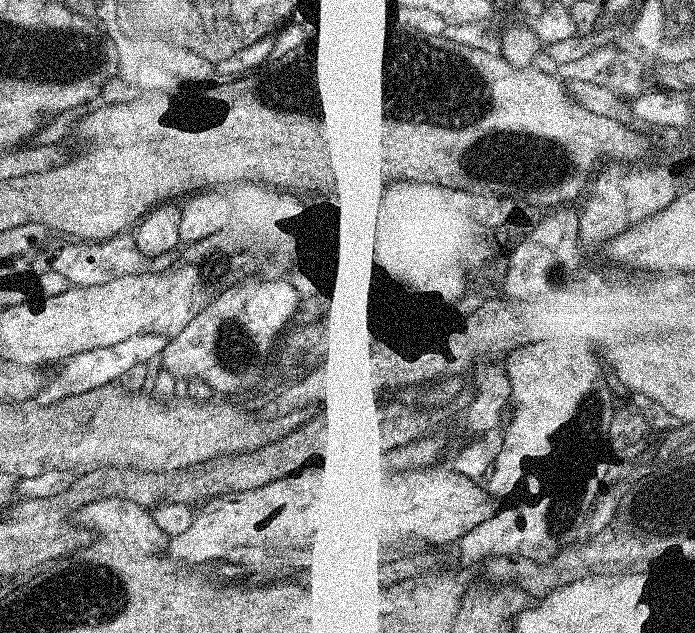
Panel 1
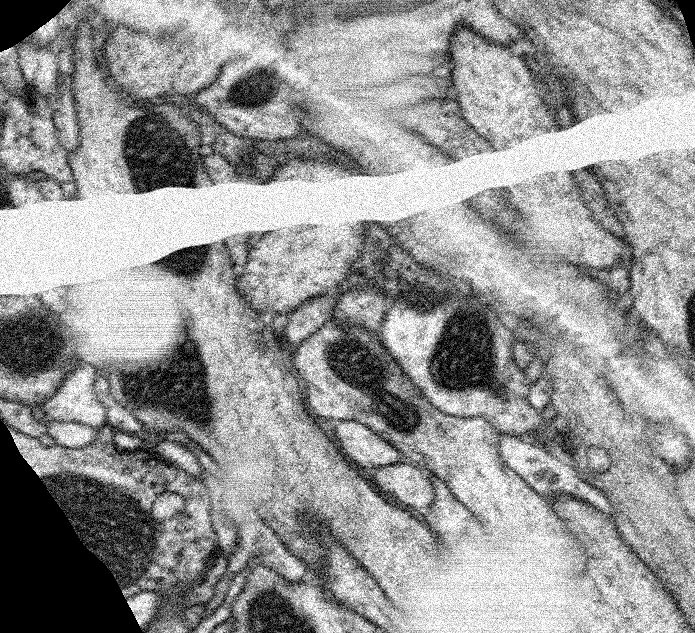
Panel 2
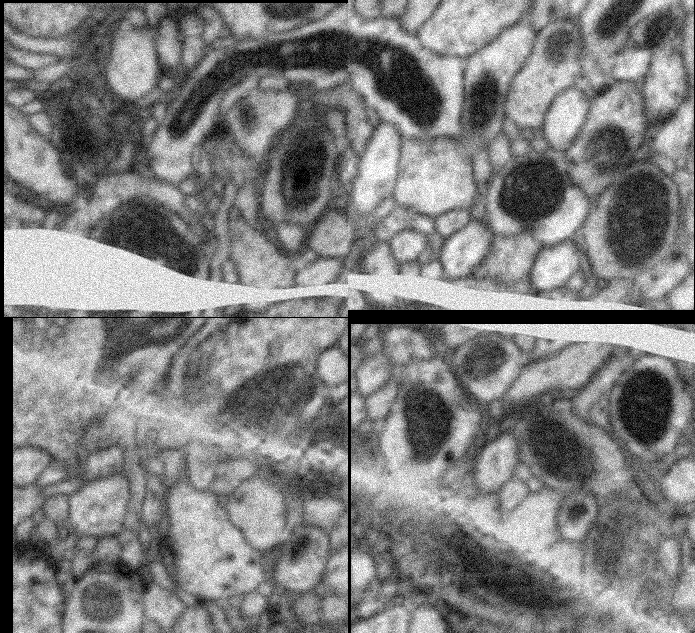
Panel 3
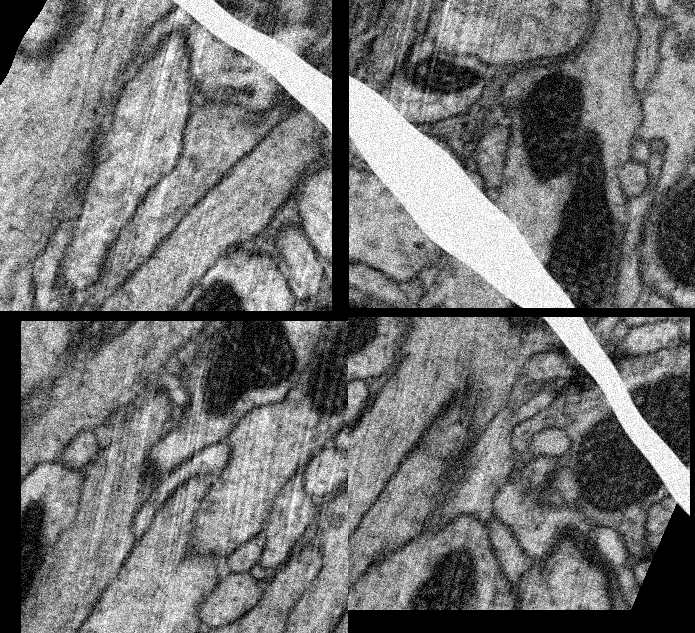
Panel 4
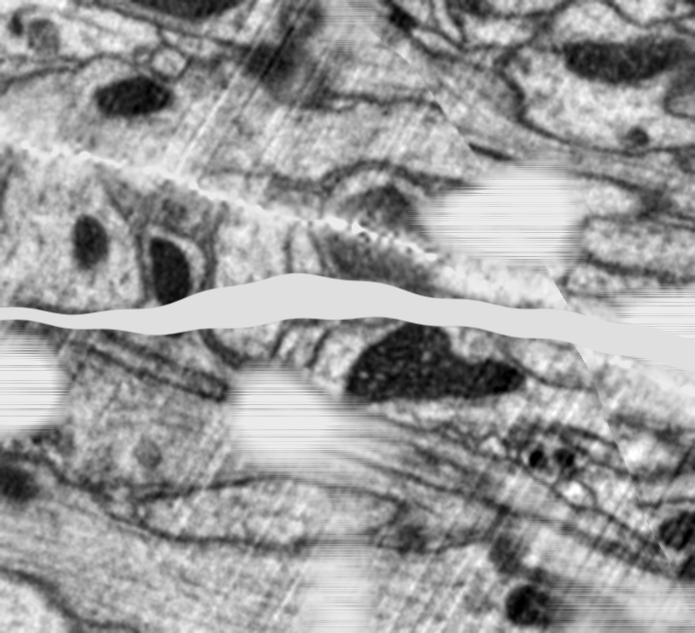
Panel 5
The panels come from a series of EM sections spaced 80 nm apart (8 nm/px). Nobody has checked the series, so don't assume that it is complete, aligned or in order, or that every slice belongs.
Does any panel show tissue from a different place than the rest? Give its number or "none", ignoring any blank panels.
3

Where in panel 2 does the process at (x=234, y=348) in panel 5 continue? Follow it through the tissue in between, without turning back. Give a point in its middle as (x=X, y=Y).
(x=301, y=255)

